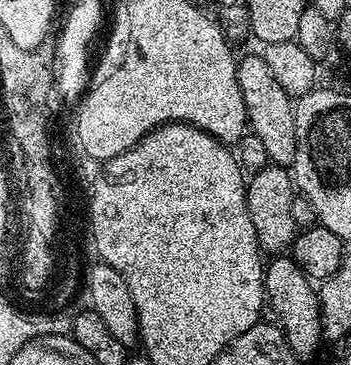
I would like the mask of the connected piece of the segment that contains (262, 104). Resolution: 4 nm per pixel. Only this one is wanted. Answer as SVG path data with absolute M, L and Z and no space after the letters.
M261 55L241 57L238 60L236 78L240 82L240 94L244 98L249 131L264 144L269 163L293 165L296 158L295 101L280 86L280 82L276 82L272 70L268 70L268 62Z

